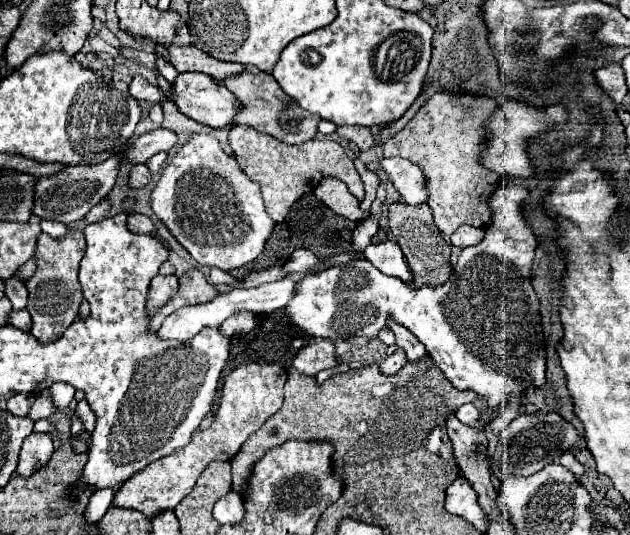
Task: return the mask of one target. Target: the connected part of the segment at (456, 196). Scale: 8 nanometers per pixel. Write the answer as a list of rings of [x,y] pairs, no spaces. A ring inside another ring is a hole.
[[[439,92],[435,94],[405,126],[403,130],[399,130],[395,136],[391,136],[385,142],[385,156],[399,156],[399,158],[407,158],[415,164],[421,166],[421,170],[427,176],[427,188],[429,188],[429,208],[433,210],[435,216],[435,224],[437,228],[451,236],[453,230],[457,230],[463,224],[471,224],[477,228],[485,228],[489,226],[489,206],[487,200],[489,196],[503,184],[499,182],[507,182],[511,178],[499,178],[493,176],[493,172],[485,172],[479,162],[477,162],[477,154],[481,152],[483,144],[485,144],[485,130],[481,128],[481,124],[497,110],[497,102],[491,98],[481,98],[481,96],[465,96],[463,92]]]

